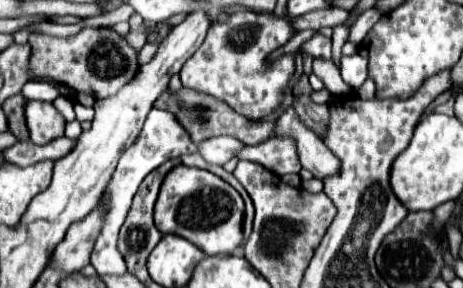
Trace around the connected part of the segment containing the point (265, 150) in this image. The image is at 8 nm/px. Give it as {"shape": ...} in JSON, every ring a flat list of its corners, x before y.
{"shape":[[270,138,256,146,244,146,238,152,238,158,258,162,278,176,298,174,302,168,296,146,292,146,292,138]]}

